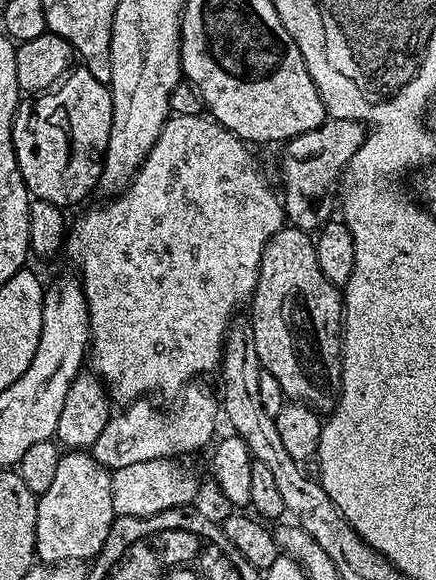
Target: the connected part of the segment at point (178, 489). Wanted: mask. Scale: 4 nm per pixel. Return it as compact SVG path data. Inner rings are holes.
M157 458L144 460L140 464L128 464L128 468L113 471L112 504L115 515L143 518L189 507L186 505L198 494L198 482L180 463L178 460Z

